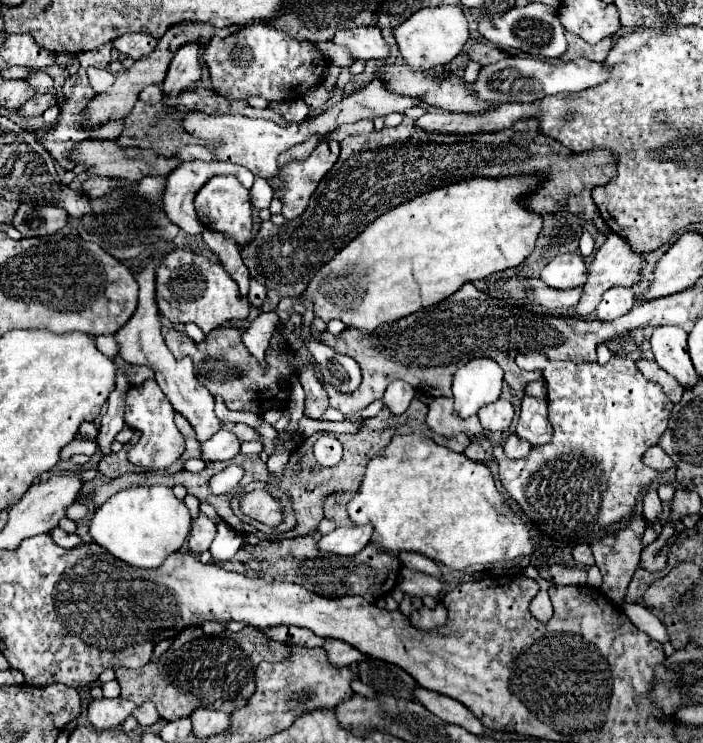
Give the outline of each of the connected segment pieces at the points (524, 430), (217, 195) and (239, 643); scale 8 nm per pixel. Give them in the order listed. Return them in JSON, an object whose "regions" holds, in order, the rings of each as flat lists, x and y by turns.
{"regions":[[[525,396,515,434,527,440,531,446,547,444,553,436,553,428,547,418,547,402,541,398]],[[213,176,195,196,195,210,205,228,211,228,215,232,221,232,235,240,235,244,243,250,251,242,251,200,249,190,241,186,241,182,233,176]],[[245,626,239,632,205,634,201,628,185,628,171,644,171,648,157,660,147,662,143,668,129,670,117,668,115,680,121,686,121,698,135,702,157,704,159,716,177,720,191,716,197,708,235,712,243,708,255,692,255,668,261,660,281,662,289,658,289,646,271,640,263,630]]]}

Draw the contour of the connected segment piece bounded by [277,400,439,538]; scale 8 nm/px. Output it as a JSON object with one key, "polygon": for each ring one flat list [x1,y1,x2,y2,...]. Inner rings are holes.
{"polygon":[[413,400,411,406,407,408,405,414,397,416,393,412,389,412,387,408,381,410,377,416,367,418,365,424,361,426,359,432,355,434,341,434,339,440,343,444,343,458,339,464,335,466,321,466,315,456,313,456,313,444,317,442,317,434,313,434,311,438,303,440,289,456,289,464,285,468,285,476,279,480,281,484,277,484,279,488,283,488,291,502,293,502,293,514,295,514,295,528,289,534,281,534,281,536,307,536,313,530,317,530,317,524,323,520,323,500,331,494,331,492,355,492,363,474,365,474,365,462,369,462,369,458,373,454,377,454,379,450,383,450,393,436,397,434,409,434,409,432,419,432,423,436,429,436,433,440,437,440,439,436,435,436,427,426,425,426,425,416,427,416,427,404,423,404,421,400]]}

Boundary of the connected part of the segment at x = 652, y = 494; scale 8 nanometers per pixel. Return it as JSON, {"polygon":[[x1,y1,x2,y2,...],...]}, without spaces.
{"polygon":[[649,490,643,498,643,516,649,522,663,518,663,506,661,506,661,500,659,500,655,490]]}

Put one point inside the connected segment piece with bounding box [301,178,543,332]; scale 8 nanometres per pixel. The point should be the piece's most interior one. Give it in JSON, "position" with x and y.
{"position":[413,257]}

